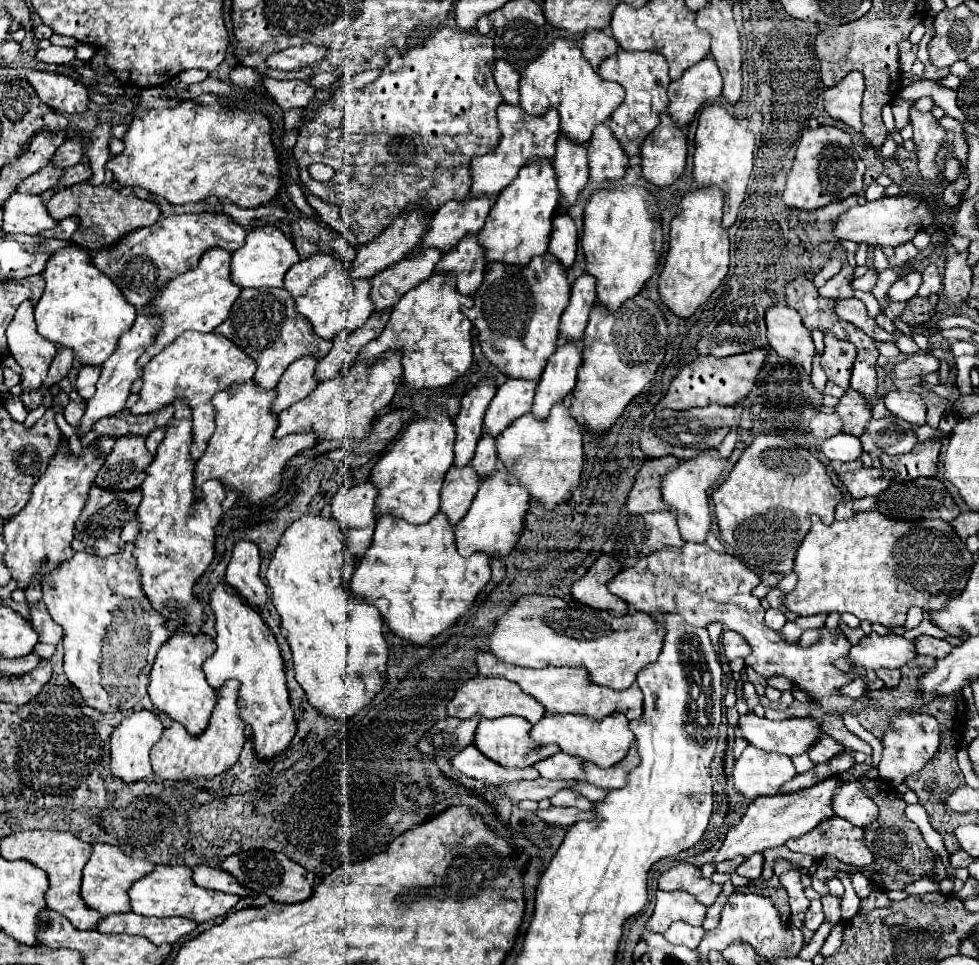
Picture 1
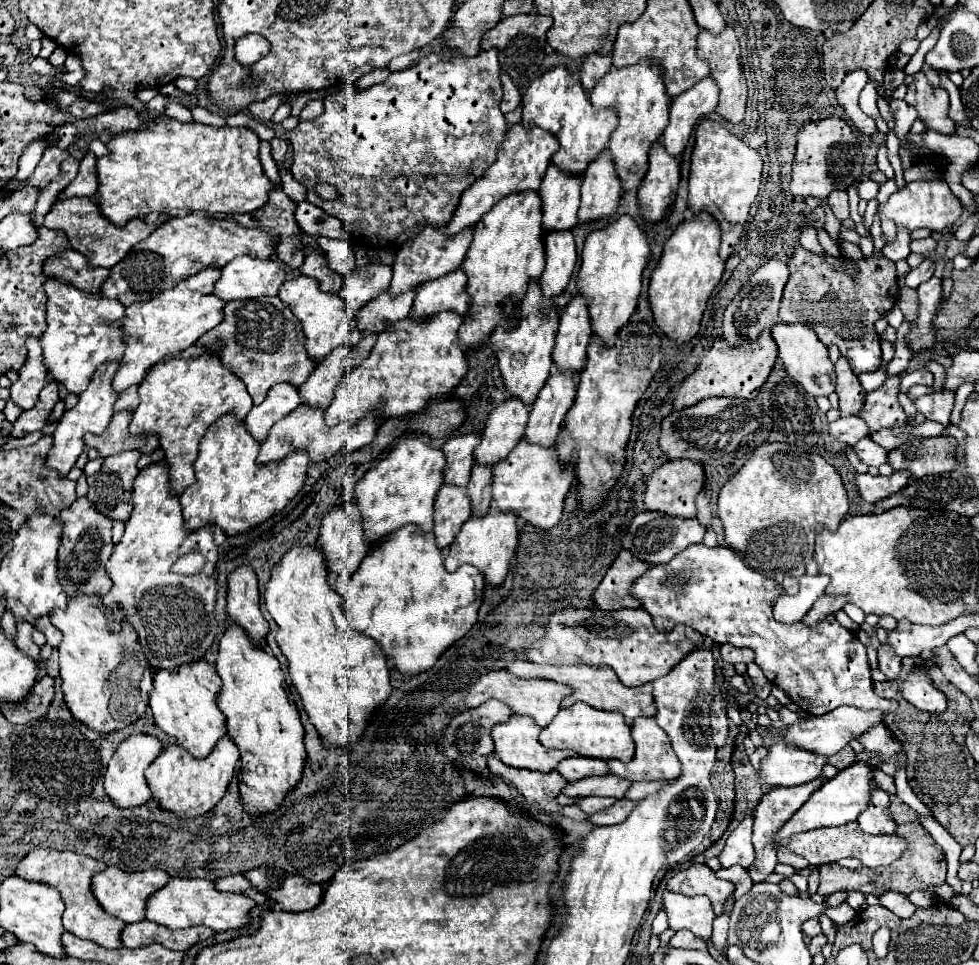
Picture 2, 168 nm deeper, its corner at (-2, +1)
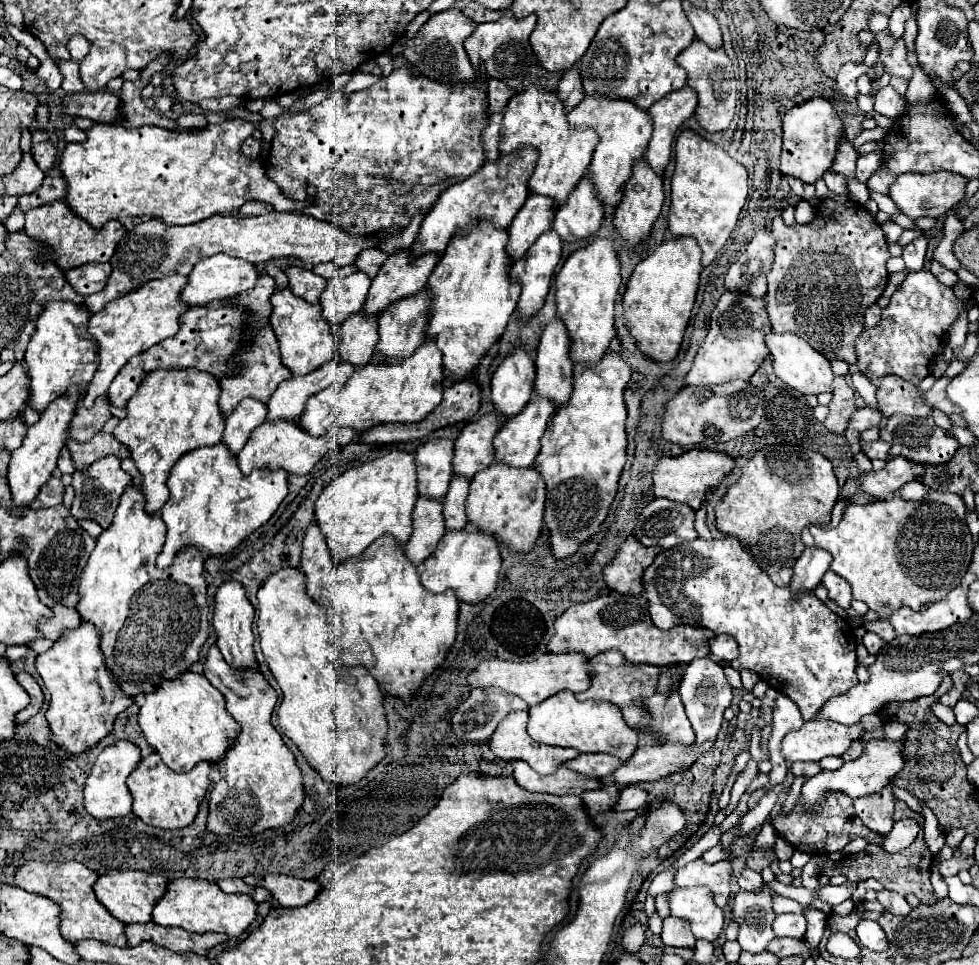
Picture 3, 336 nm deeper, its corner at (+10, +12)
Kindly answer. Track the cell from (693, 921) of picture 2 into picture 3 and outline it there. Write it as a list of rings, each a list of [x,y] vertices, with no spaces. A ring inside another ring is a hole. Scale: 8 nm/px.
[[[693,887],[693,889],[675,889],[669,897],[671,905],[671,915],[675,917],[685,917],[691,923],[695,939],[705,939],[705,941],[715,941],[721,931],[723,931],[723,909],[715,905],[713,893],[705,887]]]

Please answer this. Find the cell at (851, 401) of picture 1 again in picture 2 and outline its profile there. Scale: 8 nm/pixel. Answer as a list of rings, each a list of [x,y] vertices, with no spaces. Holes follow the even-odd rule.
[[[887,376],[881,388],[867,392],[859,418],[867,422],[867,428],[871,432],[881,428],[893,428],[907,422],[907,414],[897,402],[897,394],[899,394],[899,376]]]

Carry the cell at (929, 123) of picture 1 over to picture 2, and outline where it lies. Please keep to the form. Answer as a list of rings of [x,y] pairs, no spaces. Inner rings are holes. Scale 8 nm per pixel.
[[[917,72],[907,86],[905,102],[919,112],[919,120],[927,130],[935,130],[945,136],[955,134],[955,122],[947,116],[949,94],[943,88],[933,88],[923,72]]]

